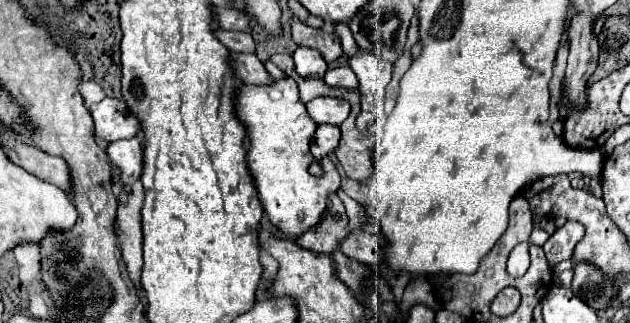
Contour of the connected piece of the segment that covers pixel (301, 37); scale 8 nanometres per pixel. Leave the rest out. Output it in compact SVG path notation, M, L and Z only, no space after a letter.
M297 18L291 22L291 28L293 28L293 40L299 46L307 46L307 48L319 50L327 64L335 62L337 58L343 56L341 40L339 40L339 36L335 32L329 32L329 30L323 30L323 28L319 28L319 30L317 28L309 28Z

